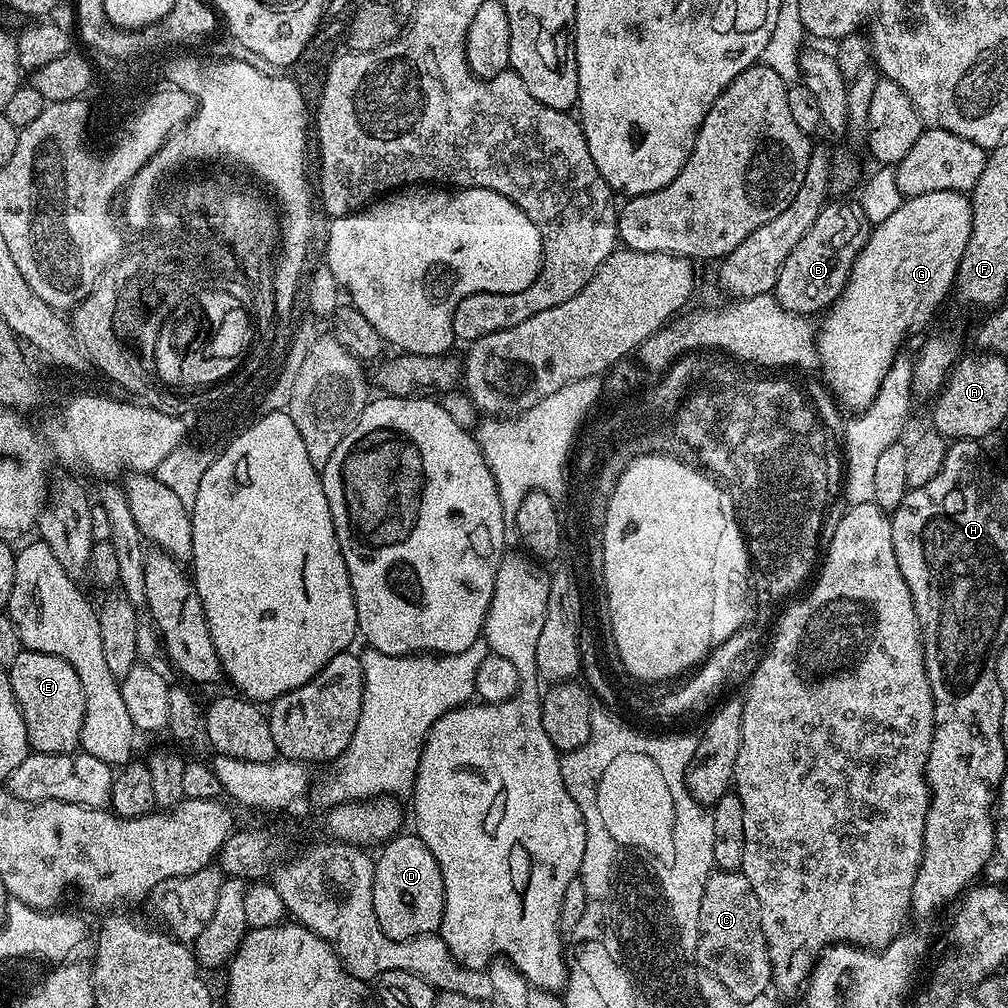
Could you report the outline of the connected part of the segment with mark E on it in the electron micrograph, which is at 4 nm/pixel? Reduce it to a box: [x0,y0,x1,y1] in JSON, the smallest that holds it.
[6,650,86,754]

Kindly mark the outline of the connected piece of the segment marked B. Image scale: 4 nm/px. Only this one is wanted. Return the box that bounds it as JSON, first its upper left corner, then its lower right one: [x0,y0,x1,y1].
[774,198,873,317]

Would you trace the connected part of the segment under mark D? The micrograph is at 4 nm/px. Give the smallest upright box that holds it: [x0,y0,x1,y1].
[374,835,444,940]

